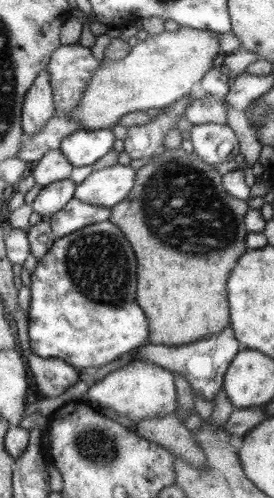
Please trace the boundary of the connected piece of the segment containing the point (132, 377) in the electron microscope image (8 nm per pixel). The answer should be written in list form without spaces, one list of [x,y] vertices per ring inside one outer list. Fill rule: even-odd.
[[[137,360],[107,374],[103,380],[97,380],[86,392],[88,403],[99,402],[101,406],[113,410],[121,416],[137,422],[144,418],[161,418],[176,412],[178,396],[174,374],[151,364],[149,360]]]

